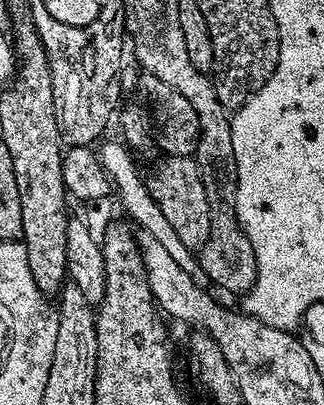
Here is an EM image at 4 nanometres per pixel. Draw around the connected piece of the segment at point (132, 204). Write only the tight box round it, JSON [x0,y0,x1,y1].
[98,142,212,288]

